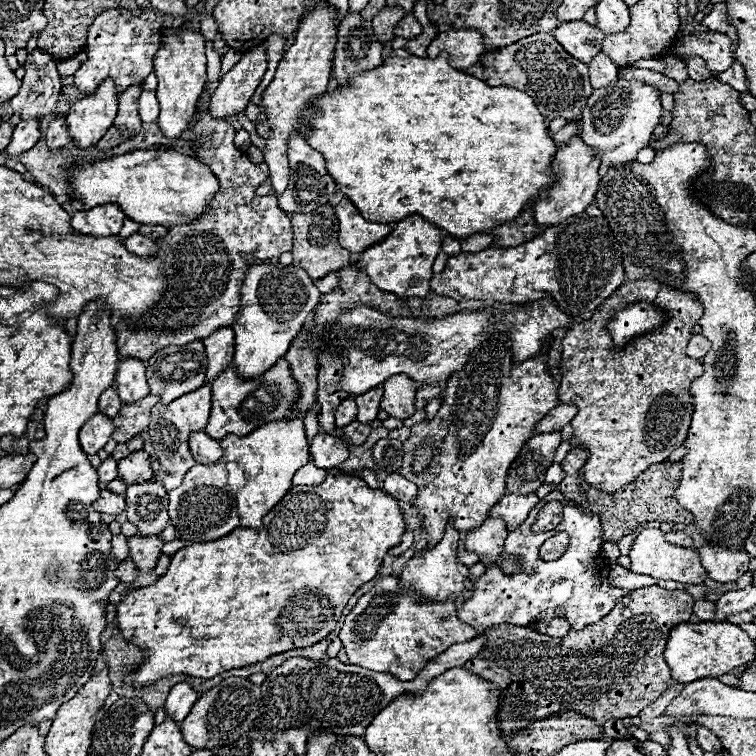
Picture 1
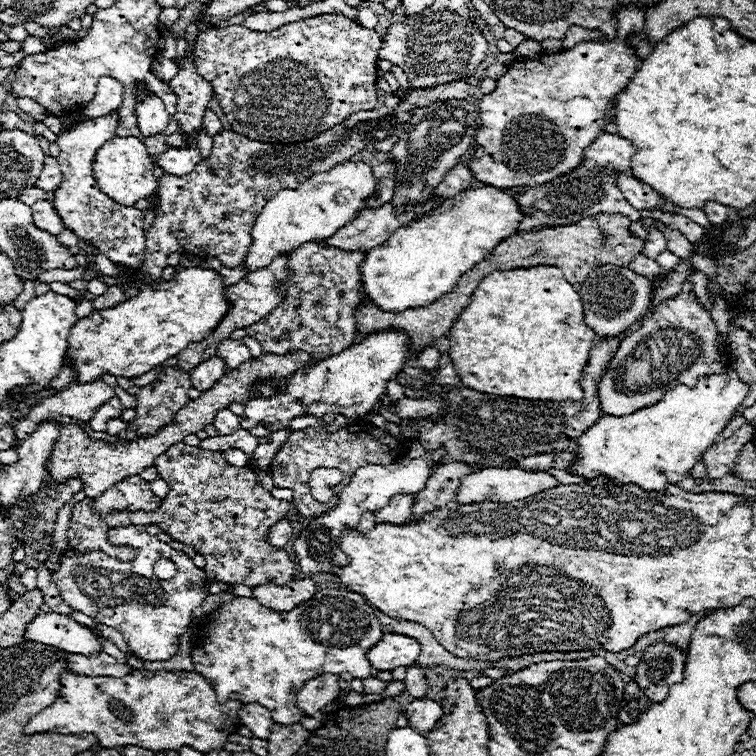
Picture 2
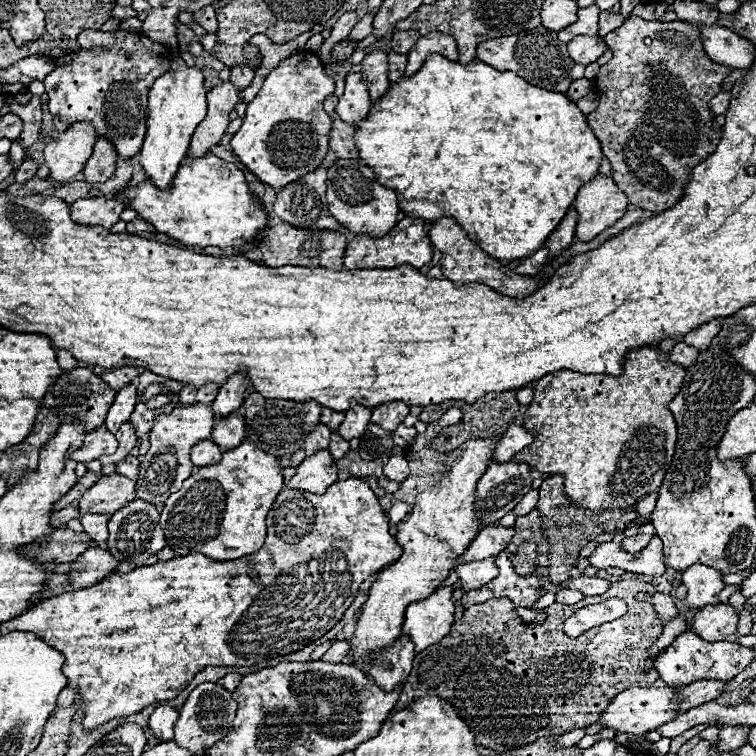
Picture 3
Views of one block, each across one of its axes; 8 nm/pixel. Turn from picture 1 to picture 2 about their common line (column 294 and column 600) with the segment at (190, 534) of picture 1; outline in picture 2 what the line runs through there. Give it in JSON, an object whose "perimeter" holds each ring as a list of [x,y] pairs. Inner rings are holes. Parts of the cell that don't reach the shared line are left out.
{"perimeter":[[[728,366],[724,374],[700,378],[696,388],[688,388],[684,384],[674,386],[672,390],[664,392],[660,402],[648,408],[640,408],[626,416],[602,416],[600,422],[594,422],[592,430],[588,430],[588,434],[584,434],[584,438],[580,438],[576,444],[578,460],[572,466],[572,472],[578,472],[586,478],[606,474],[614,478],[616,484],[638,484],[644,490],[660,492],[666,488],[666,484],[680,482],[684,474],[688,474],[688,470],[692,470],[692,466],[702,460],[704,452],[716,442],[718,434],[730,424],[730,420],[734,420],[736,408],[744,402],[748,392],[750,386],[740,380],[738,372],[732,366]]]}

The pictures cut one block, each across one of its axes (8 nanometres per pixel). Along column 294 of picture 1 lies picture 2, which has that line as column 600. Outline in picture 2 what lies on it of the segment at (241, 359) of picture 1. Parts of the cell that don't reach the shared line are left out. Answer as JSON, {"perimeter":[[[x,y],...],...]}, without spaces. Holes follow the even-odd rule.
{"perimeter":[[[604,264],[588,274],[588,278],[578,286],[578,292],[584,302],[584,320],[588,322],[588,326],[592,326],[592,330],[596,330],[600,338],[610,338],[628,330],[648,312],[652,284],[648,278],[634,274],[628,268]]]}

